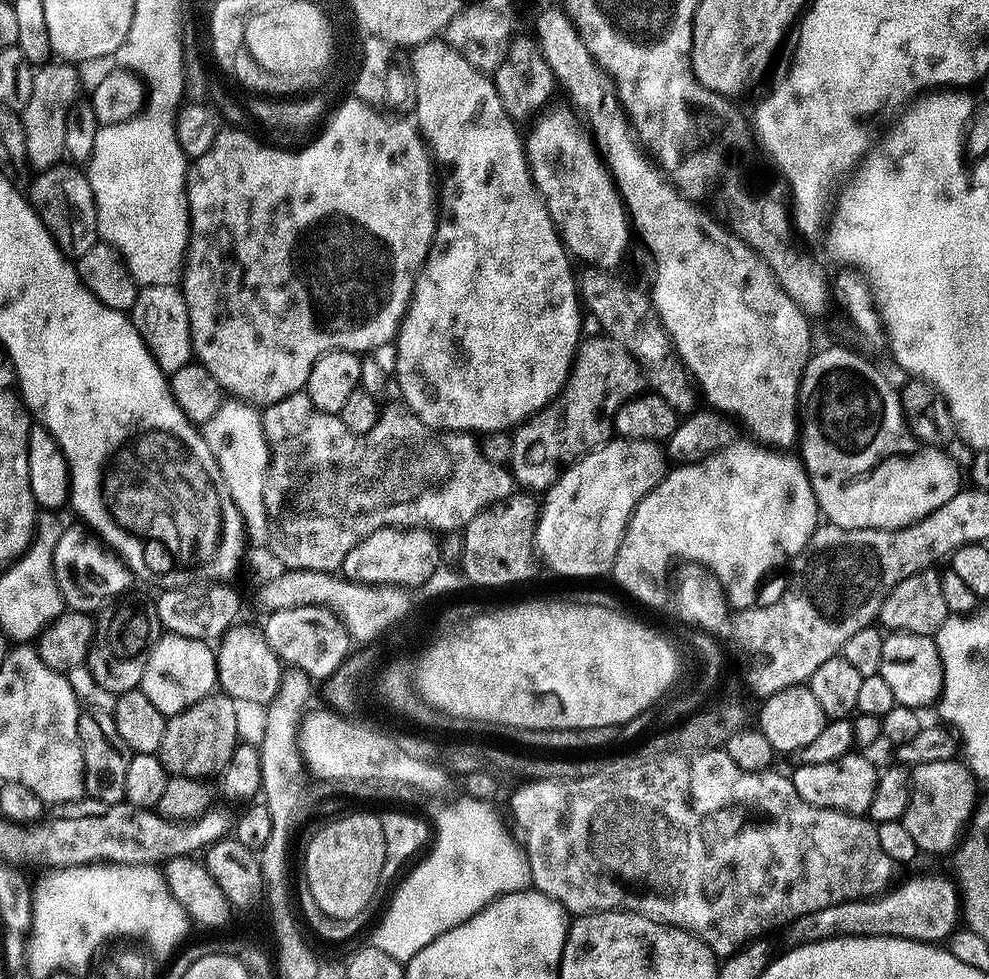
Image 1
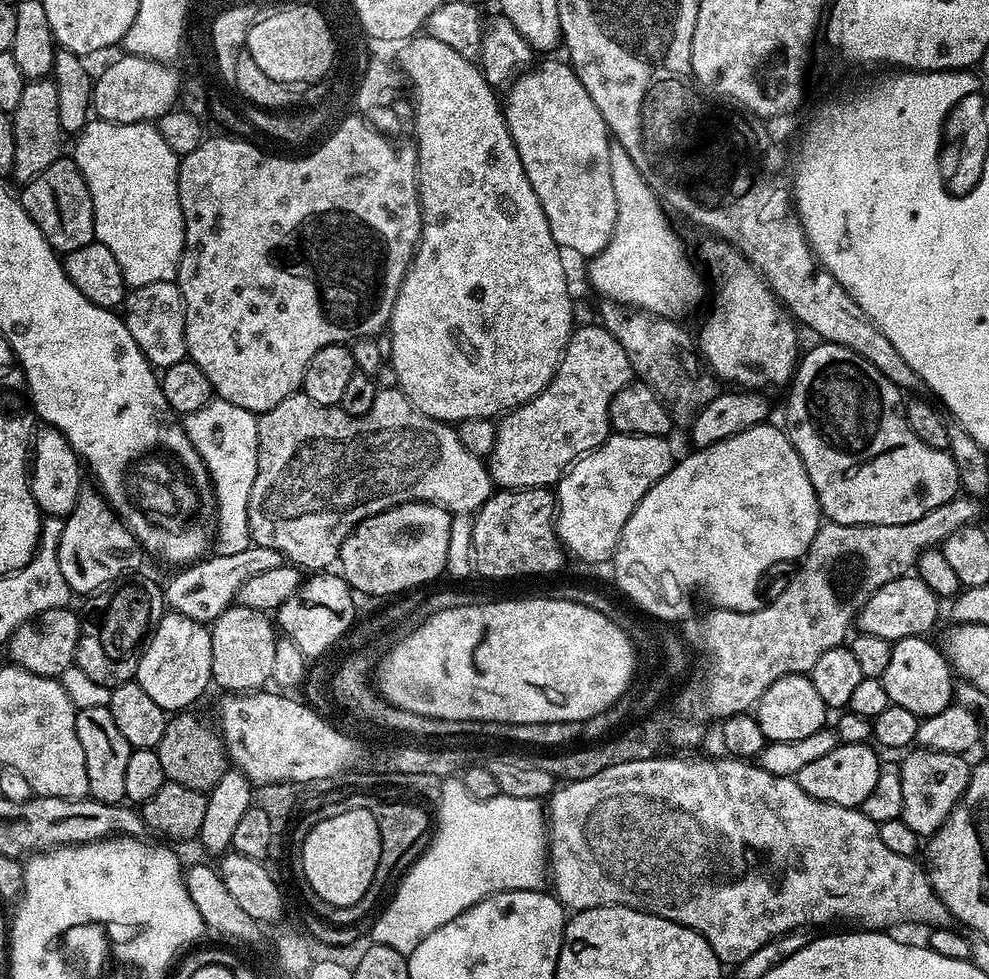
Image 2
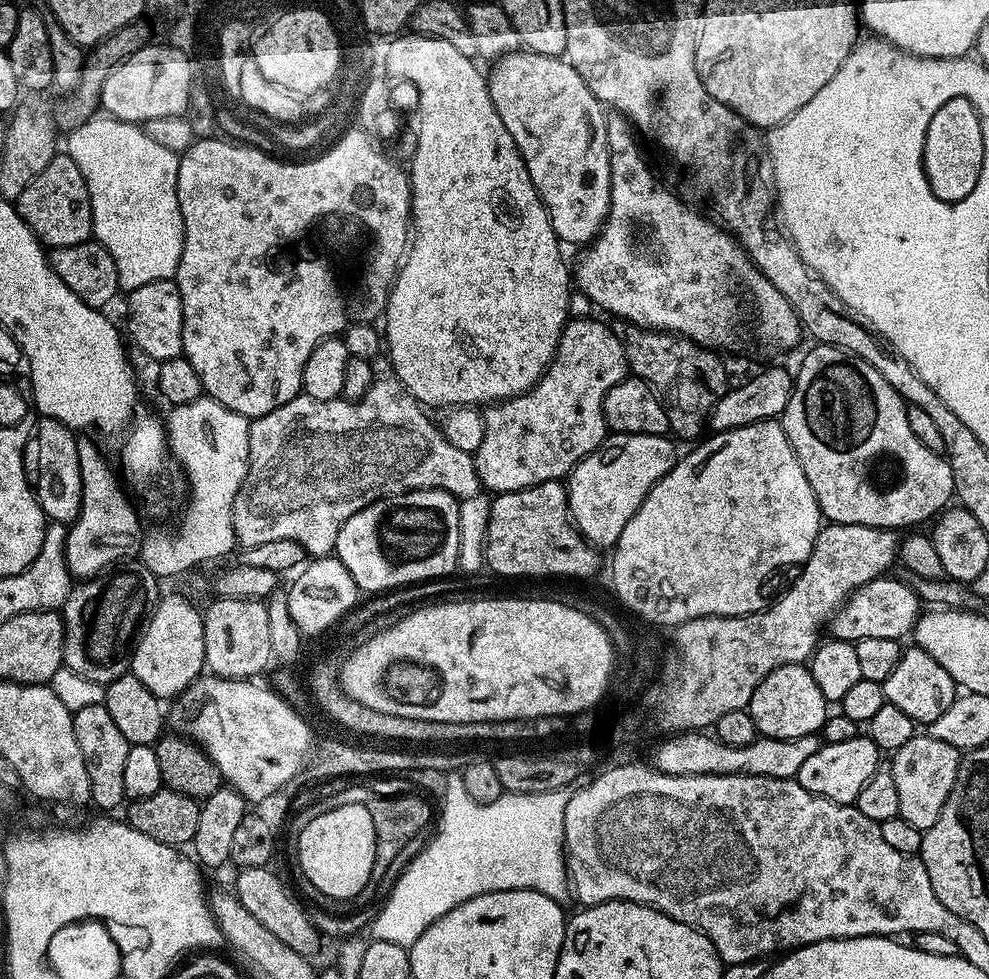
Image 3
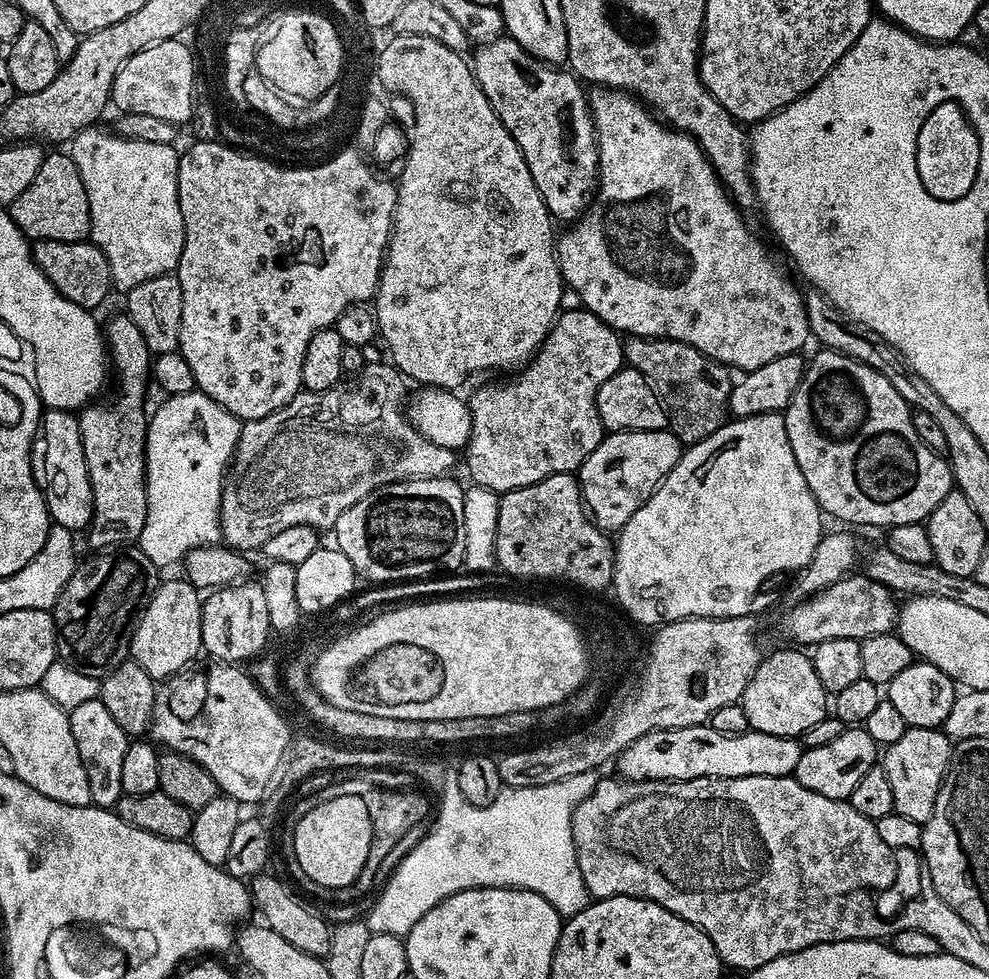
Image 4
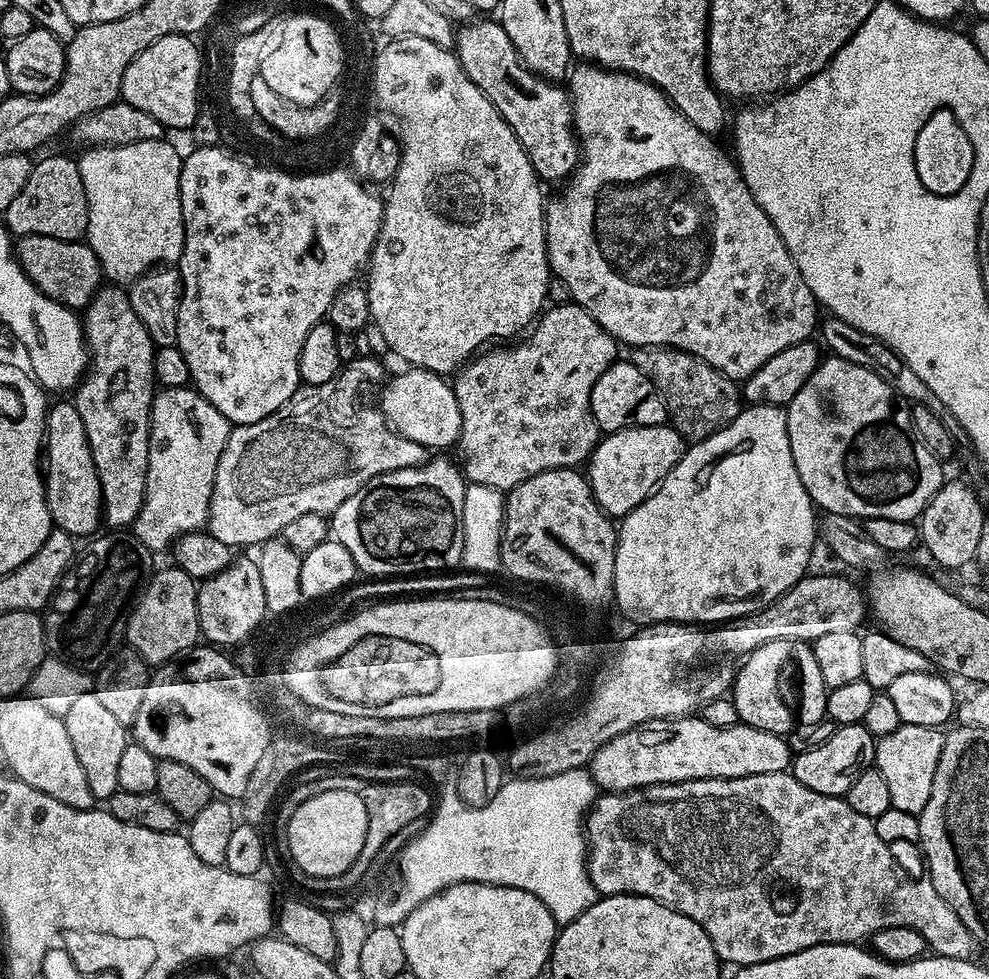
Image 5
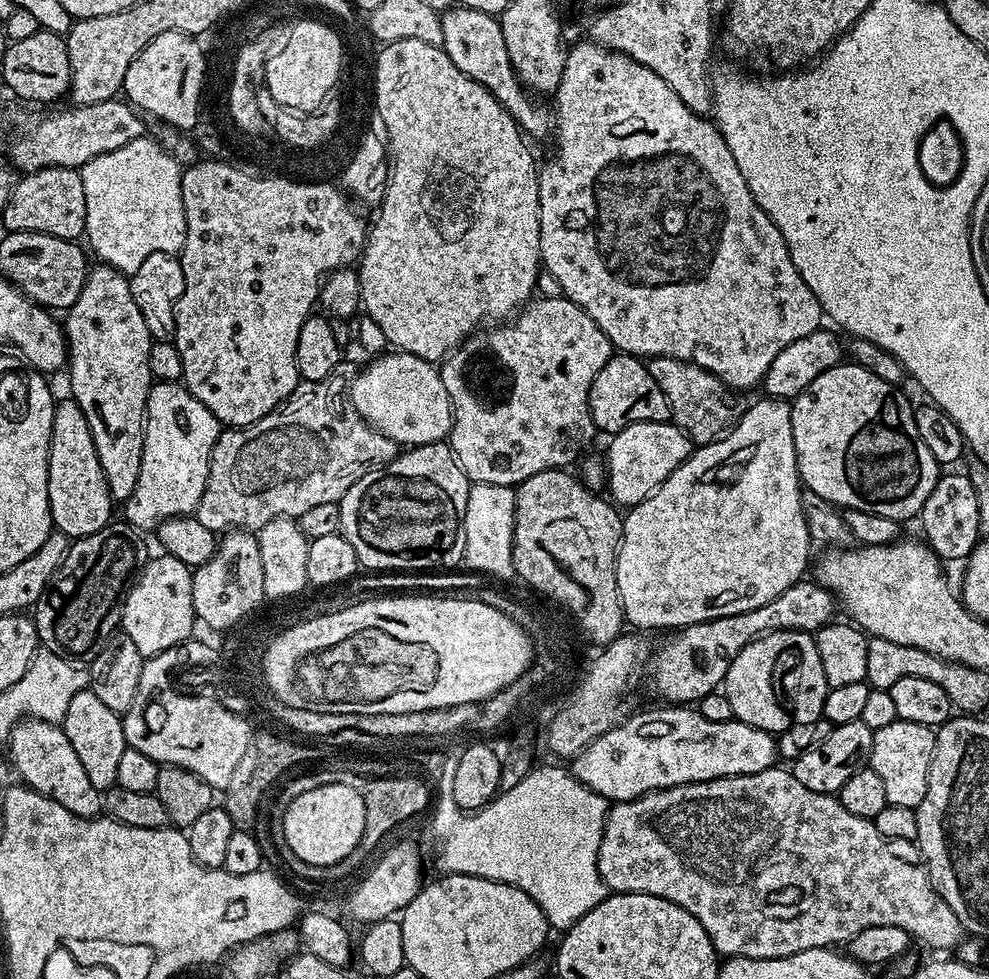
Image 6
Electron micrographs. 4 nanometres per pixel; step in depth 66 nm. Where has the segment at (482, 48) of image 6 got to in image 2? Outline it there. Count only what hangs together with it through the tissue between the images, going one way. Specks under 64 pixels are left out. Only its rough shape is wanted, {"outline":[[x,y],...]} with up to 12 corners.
{"outline":[[571,63],[502,107],[554,242],[591,258],[618,218],[607,122]]}

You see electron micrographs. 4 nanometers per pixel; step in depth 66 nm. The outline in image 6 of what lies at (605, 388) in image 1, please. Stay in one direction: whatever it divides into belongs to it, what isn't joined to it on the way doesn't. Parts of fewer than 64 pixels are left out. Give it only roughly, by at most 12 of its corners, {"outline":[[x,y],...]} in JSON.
{"outline":[[533,299],[439,365],[478,484],[567,469],[614,354],[573,300]]}

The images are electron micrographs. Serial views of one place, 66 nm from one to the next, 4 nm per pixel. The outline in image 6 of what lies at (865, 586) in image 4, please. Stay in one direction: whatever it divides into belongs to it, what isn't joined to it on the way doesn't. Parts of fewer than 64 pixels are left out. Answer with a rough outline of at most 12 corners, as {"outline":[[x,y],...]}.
{"outline":[[808,578],[766,606],[671,633],[648,682],[699,703],[766,632],[815,633],[838,604]]}

